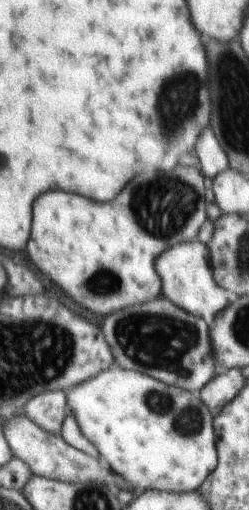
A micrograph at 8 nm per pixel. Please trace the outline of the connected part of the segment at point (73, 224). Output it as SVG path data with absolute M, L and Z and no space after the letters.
M195 166L181 171L177 180L169 180L169 176L135 176L135 180L131 180L127 188L123 188L123 192L115 196L115 200L105 204L87 200L71 192L47 192L47 196L39 196L39 200L35 200L33 204L27 254L41 274L59 284L77 304L95 314L105 316L125 306L134 307L157 300L163 297L163 280L155 270L155 258L179 242L190 242L184 240L193 238L198 240L201 226L207 218L205 193L205 177Z

